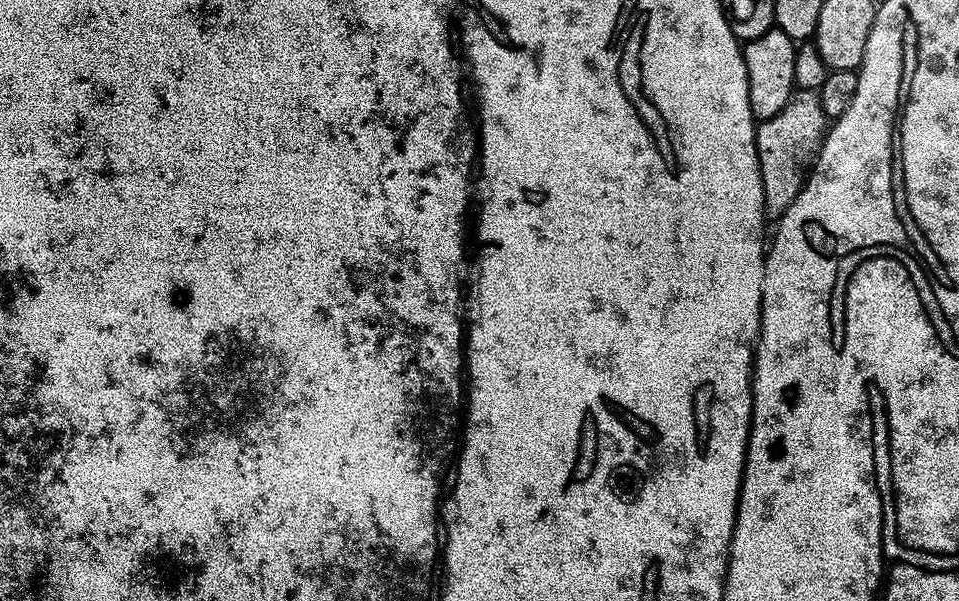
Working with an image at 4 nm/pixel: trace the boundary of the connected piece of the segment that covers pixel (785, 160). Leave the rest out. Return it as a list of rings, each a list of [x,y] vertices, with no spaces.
[[[805,88],[793,91],[786,106],[782,106],[774,118],[757,123],[756,145],[764,183],[764,207],[769,217],[780,217],[790,202],[798,198],[804,187],[806,173],[824,142],[829,124],[830,118],[822,110],[820,93]]]

